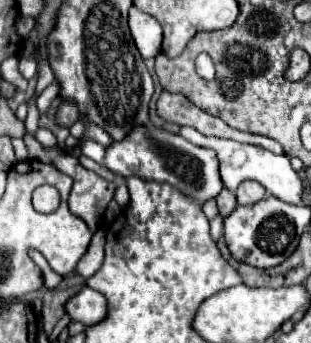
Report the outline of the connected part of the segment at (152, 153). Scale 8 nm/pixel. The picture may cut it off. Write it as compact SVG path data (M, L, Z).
M154 124L132 128L124 140L112 142L104 154L104 166L108 166L118 176L140 176L144 180L168 182L200 202L216 198L224 188L218 174L218 158L214 150L198 148L184 140L180 134L168 132Z

